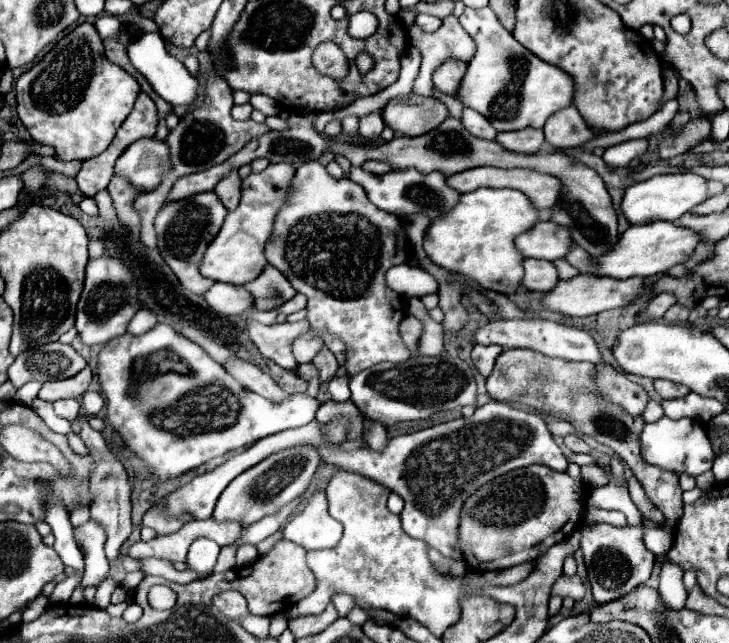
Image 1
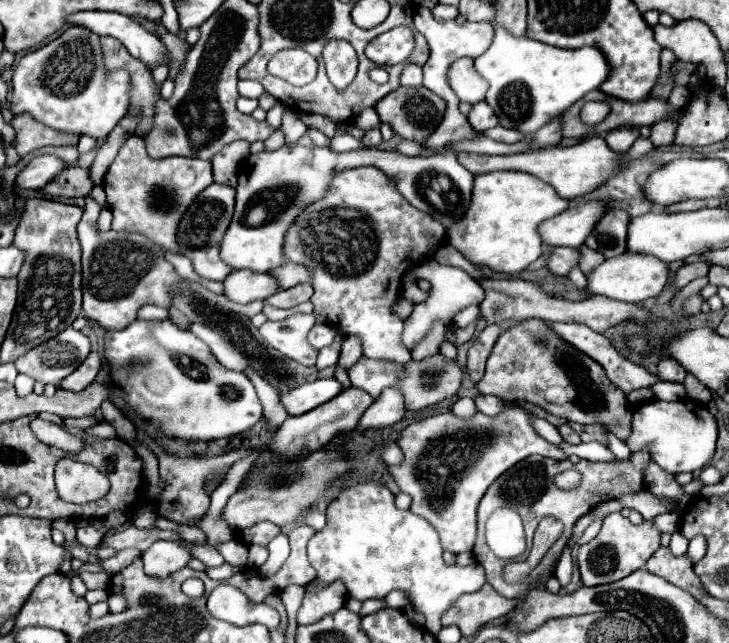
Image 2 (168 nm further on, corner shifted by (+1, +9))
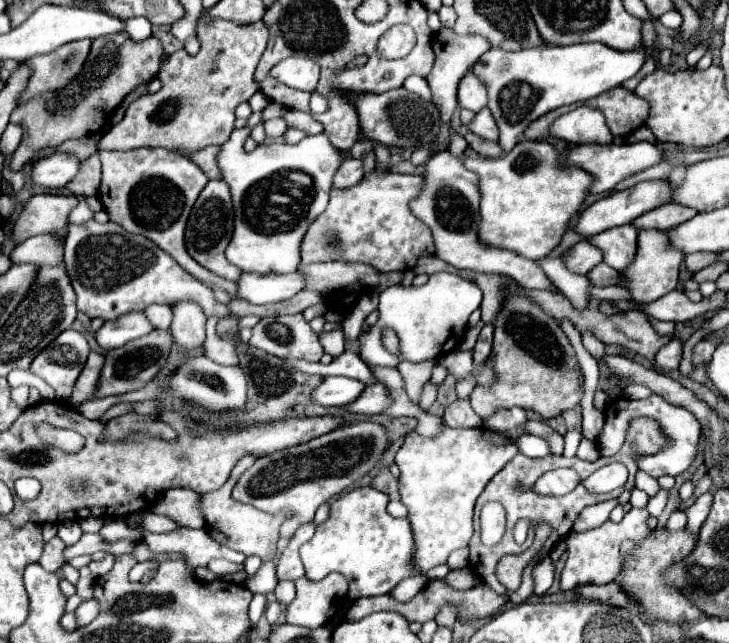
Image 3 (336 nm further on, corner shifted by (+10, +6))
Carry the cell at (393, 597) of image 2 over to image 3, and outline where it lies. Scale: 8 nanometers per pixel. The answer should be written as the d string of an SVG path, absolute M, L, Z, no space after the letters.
M418 574L402 580L392 590L391 594L400 602L407 602L412 599L424 586L428 578L426 574Z

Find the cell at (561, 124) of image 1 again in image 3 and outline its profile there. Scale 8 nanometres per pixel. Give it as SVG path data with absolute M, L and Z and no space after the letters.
M522 140L518 142L510 154L500 156L496 160L482 160L468 156L464 166L480 176L480 240L490 246L500 246L518 252L530 260L538 260L548 256L566 234L570 220L580 212L584 198L588 196L588 188L592 186L594 178L586 170L562 166L558 150L546 140Z

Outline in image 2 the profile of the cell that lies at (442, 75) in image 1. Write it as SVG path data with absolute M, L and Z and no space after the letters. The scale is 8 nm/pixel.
M457 59L455 63L451 63L447 71L447 81L461 101L479 103L485 97L487 81L483 81L477 75L473 67L473 59Z

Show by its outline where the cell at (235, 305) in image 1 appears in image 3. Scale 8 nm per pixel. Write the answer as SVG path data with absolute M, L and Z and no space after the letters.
M300 272L292 274L242 274L238 280L238 298L252 304L272 304L294 298L306 288Z

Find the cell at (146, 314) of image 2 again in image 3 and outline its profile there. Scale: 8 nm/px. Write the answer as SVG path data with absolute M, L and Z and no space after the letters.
M154 304L154 306L148 306L144 310L144 314L148 316L148 320L152 322L154 328L170 328L170 322L172 322L172 308L170 306Z

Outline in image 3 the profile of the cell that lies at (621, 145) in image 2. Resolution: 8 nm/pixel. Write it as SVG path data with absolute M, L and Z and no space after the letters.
M580 106L568 114L556 118L550 126L550 136L566 140L570 144L610 144L612 134L604 122L600 110Z

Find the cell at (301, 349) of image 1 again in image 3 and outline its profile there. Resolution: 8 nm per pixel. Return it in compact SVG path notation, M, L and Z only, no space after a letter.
M342 328L332 330L332 332L322 332L320 334L320 342L324 346L324 352L328 352L334 358L340 356L346 350L346 336L344 336Z

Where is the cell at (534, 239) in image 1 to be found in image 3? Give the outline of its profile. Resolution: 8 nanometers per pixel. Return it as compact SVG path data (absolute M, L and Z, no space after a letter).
M648 180L648 182L640 182L628 190L622 192L614 192L598 202L594 202L592 206L588 206L582 214L578 214L572 224L570 230L576 230L584 236L594 236L604 232L606 228L614 228L614 226L622 226L622 224L630 224L634 218L638 218L640 214L646 214L646 210L654 210L666 202L672 200L672 182L670 180Z

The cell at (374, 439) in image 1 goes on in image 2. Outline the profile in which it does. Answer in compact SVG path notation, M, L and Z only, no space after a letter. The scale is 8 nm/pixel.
M389 441L389 443L383 445L383 449L381 449L381 459L383 459L387 465L395 465L395 463L399 463L401 457L403 457L403 455L401 455L401 449L399 449L397 443Z

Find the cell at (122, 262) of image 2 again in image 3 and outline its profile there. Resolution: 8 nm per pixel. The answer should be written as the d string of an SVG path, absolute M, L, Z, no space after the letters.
M92 218L86 224L68 226L64 258L70 282L78 296L78 310L88 318L100 316L104 320L116 320L122 314L146 310L150 304L172 306L178 300L196 300L206 310L206 316L230 316L226 304L218 304L210 288L182 270L152 240L130 234L116 222L100 224Z

